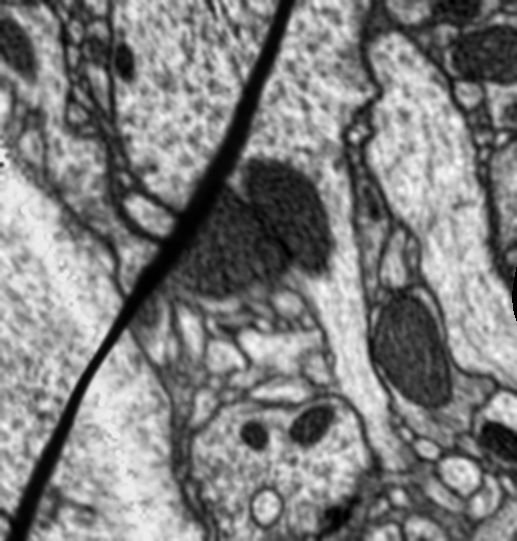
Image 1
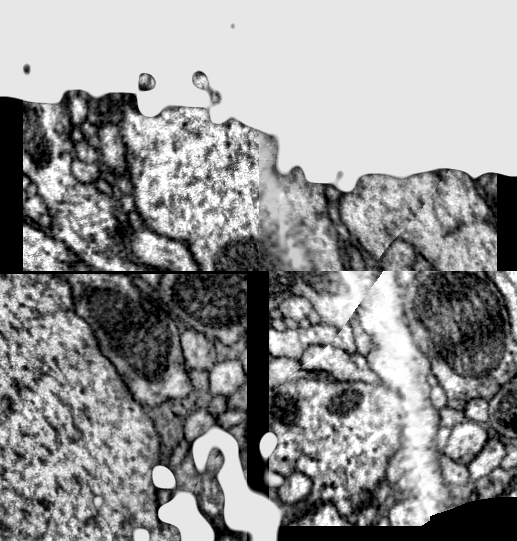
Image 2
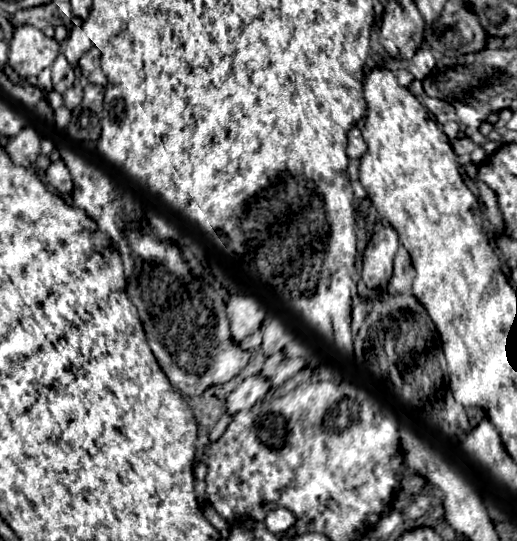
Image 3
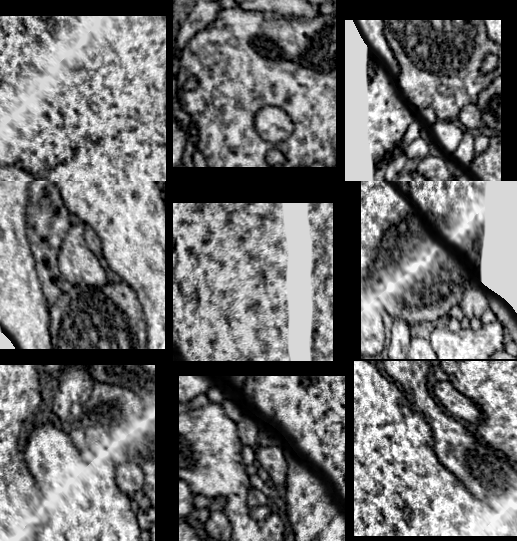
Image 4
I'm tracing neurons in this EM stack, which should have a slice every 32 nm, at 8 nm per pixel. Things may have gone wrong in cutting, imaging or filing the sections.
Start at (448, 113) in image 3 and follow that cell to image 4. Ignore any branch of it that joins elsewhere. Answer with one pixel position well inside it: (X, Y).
(130, 477)

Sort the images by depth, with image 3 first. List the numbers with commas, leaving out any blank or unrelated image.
3, 2, 1, 4

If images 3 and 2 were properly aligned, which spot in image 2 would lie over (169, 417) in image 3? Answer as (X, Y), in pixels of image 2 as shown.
(131, 431)

